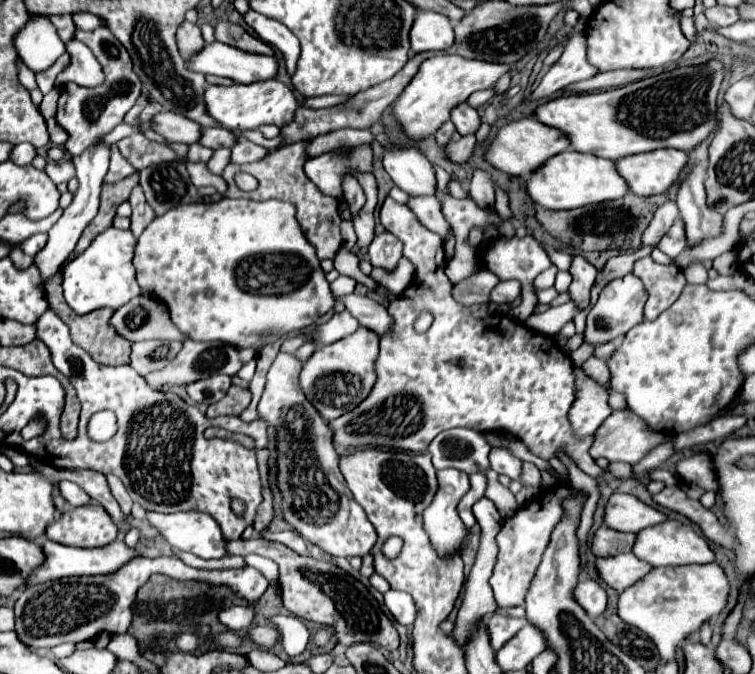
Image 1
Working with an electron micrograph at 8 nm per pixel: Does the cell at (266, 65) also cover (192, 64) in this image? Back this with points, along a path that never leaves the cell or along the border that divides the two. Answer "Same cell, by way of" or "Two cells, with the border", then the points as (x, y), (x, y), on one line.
Same cell, by way of (229, 58)

